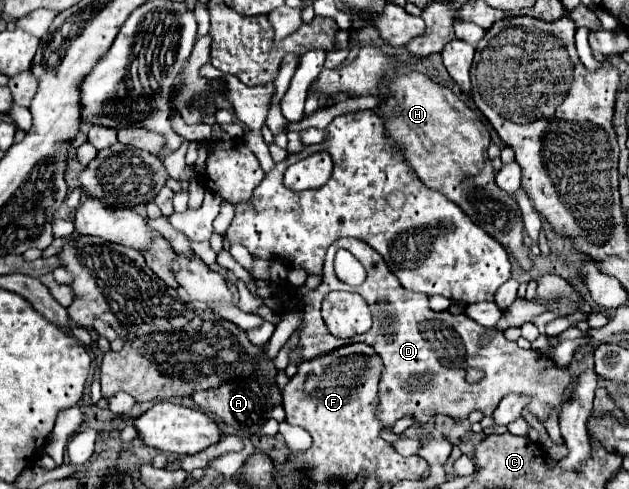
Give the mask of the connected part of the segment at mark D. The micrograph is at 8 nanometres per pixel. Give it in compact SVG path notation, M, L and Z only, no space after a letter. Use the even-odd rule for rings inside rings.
M347 237L331 243L325 257L325 273L321 285L315 291L305 291L303 287L291 291L287 309L299 311L303 319L299 339L299 345L303 349L301 361L313 359L319 353L333 351L353 341L365 341L381 355L385 371L379 383L379 419L385 427L393 427L393 423L405 415L413 415L415 423L425 423L437 413L453 419L467 419L471 411L491 415L499 401L511 393L531 397L531 401L527 403L527 411L535 415L539 423L545 423L553 413L561 415L565 391L571 389L575 383L569 367L559 367L557 363L553 363L551 357L541 355L539 351L519 349L519 345L515 341L505 339L501 331L491 331L467 317L465 313L451 315L449 311L431 311L427 307L427 297L401 287L399 279L389 271L383 257L361 239ZM337 249L351 251L363 263L367 279L359 287L353 287L353 291L361 293L373 311L373 327L369 329L369 333L355 335L349 339L339 339L331 335L321 317L321 301L329 291L349 291L349 285L339 281L333 269ZM487 331L491 333L491 339L489 343L481 345L479 341ZM467 369L483 371L483 379L475 385L467 383Z

